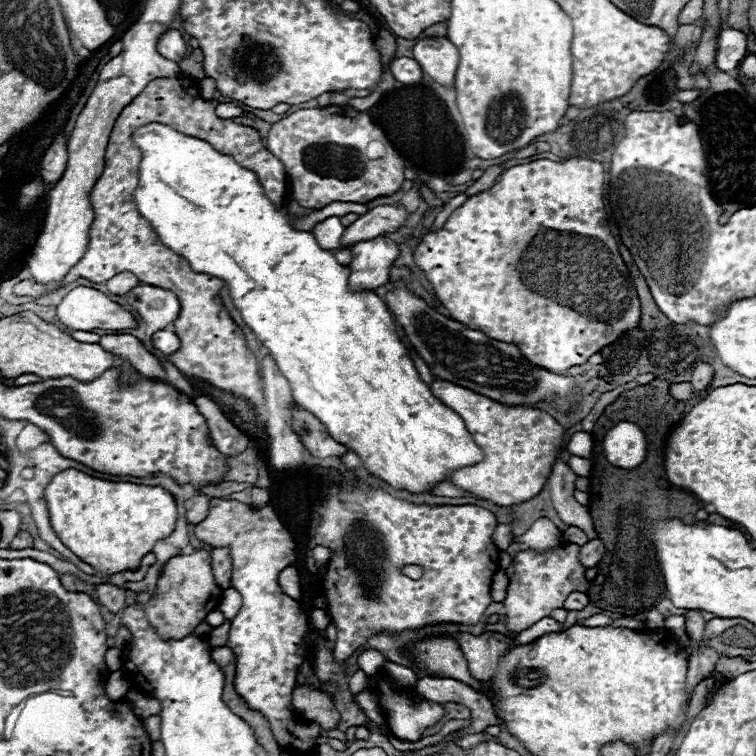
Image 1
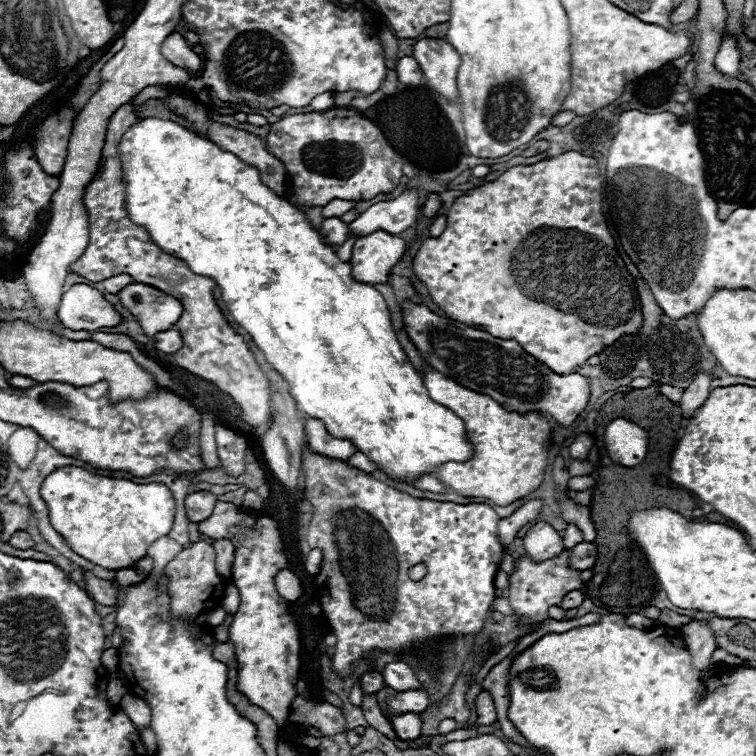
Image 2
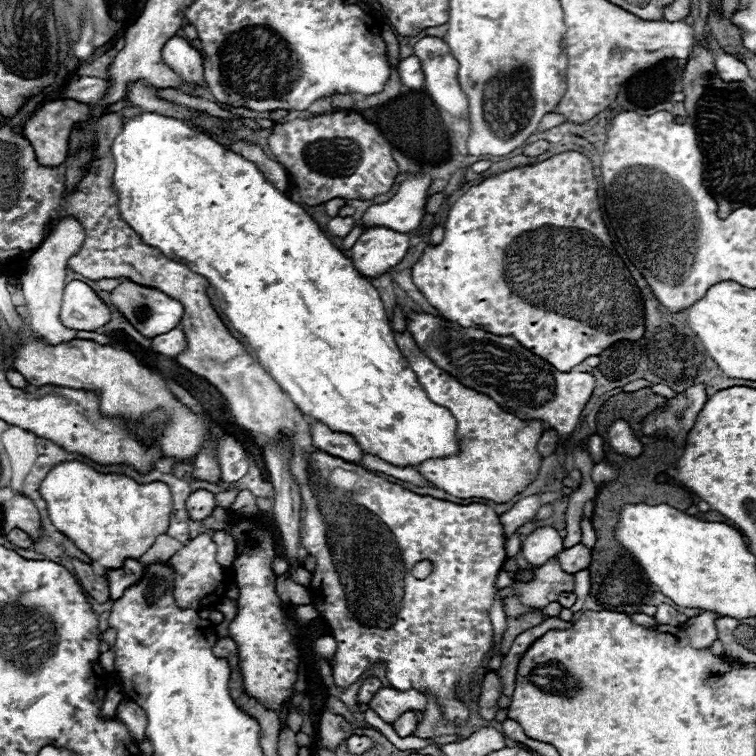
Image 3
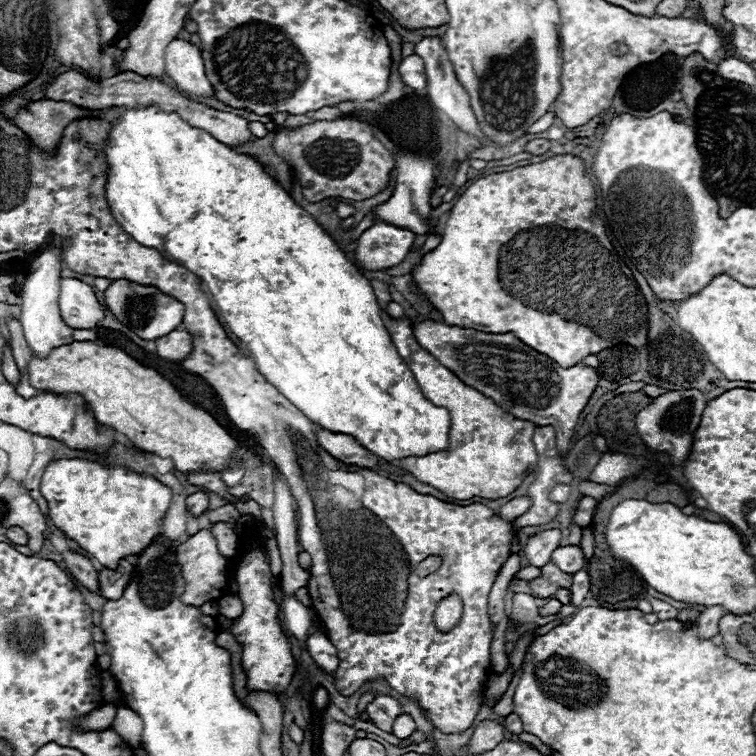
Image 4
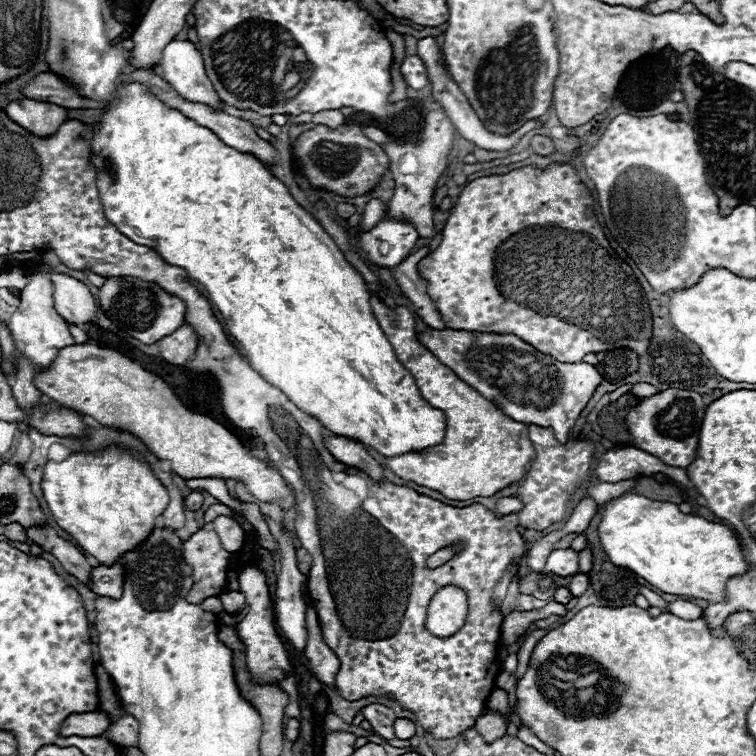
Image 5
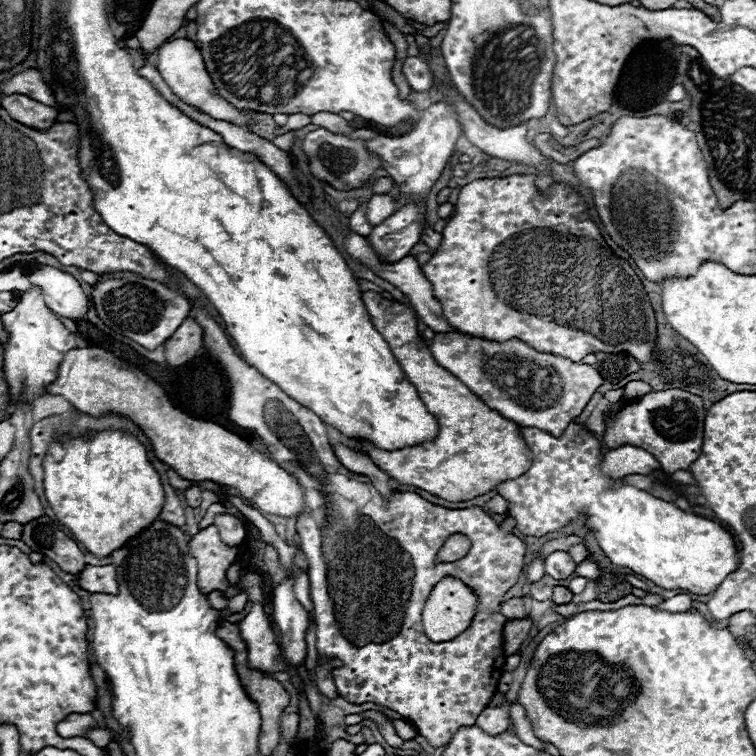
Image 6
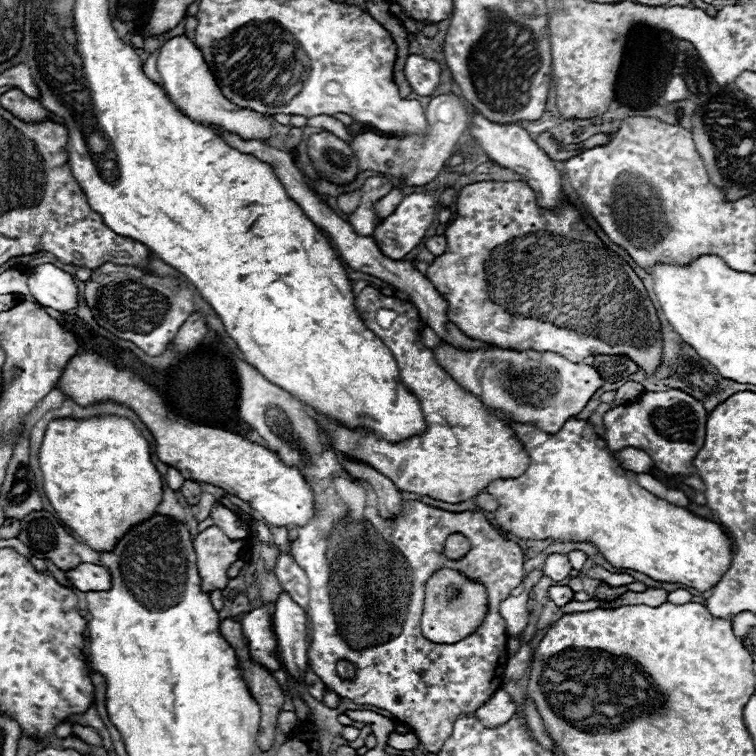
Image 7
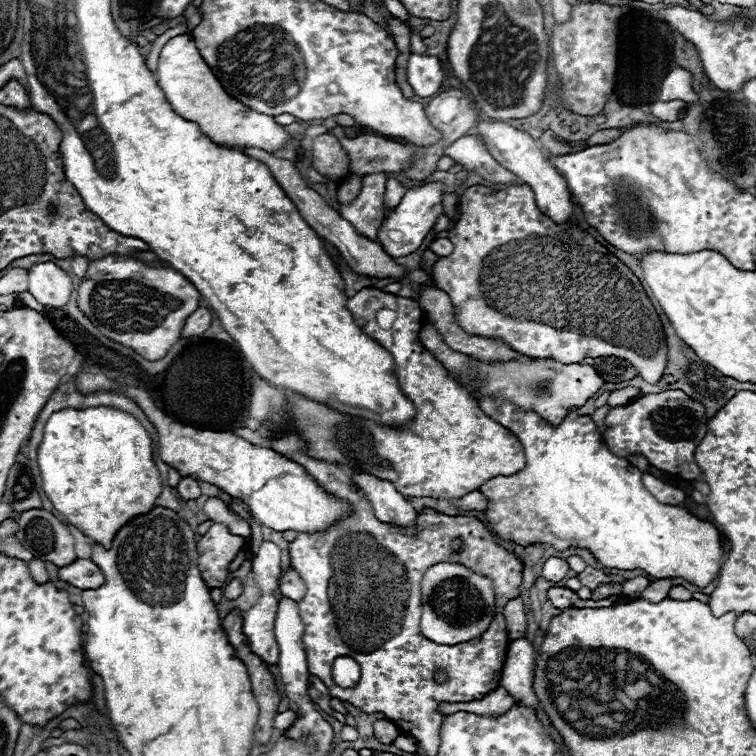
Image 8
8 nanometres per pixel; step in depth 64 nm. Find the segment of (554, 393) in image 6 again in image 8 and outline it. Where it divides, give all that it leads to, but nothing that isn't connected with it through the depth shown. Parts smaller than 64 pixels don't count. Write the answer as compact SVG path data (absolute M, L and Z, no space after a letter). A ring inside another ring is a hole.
M530 358L530 362L510 360L510 362L482 362L478 360L478 376L484 380L480 394L492 396L494 400L512 402L518 408L536 412L542 420L552 426L562 424L566 414L580 408L588 398L592 398L604 380L592 366L586 364L562 364L552 358Z

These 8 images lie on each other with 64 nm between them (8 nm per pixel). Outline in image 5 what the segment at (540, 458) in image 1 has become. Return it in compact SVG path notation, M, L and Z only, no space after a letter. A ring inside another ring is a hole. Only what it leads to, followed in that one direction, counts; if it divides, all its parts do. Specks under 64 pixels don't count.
M372 298L372 310L382 332L394 346L398 360L416 378L422 398L446 414L446 440L440 446L386 458L386 466L390 466L400 478L414 480L416 484L432 488L450 500L494 496L498 490L522 480L536 458L532 442L528 440L528 424L512 420L490 400L484 400L484 396L474 388L468 388L468 384L464 384L450 368L444 368L444 364L440 364L436 356L418 342L416 322L412 322L412 312L408 308L398 306L396 310L390 310L378 298Z

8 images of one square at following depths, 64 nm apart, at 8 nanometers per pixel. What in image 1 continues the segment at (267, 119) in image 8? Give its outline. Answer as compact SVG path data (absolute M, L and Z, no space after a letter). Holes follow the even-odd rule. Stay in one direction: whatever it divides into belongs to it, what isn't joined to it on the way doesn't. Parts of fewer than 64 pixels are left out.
M168 30L168 32L164 32L164 36L160 36L160 40L158 40L158 52L160 52L164 58L174 60L174 62L178 62L178 60L184 58L186 48L188 48L188 44L186 44L186 40L182 38L182 34L180 34L178 30Z

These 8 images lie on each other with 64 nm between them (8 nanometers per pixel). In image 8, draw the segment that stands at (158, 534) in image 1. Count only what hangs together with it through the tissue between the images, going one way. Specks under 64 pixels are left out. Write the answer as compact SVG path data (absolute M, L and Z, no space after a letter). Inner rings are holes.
M114 408L62 410L54 412L44 428L44 438L38 448L38 466L42 474L42 488L54 508L94 544L112 546L116 532L132 518L150 512L162 492L162 478L152 460L152 440L144 426L130 414Z

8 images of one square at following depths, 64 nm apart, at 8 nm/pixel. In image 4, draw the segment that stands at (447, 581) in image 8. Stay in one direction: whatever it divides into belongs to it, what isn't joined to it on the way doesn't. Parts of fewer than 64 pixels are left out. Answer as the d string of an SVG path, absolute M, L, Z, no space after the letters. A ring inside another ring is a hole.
M448 596L438 604L434 612L434 622L442 632L446 632L458 624L460 616L462 616L462 602L458 600L458 596Z

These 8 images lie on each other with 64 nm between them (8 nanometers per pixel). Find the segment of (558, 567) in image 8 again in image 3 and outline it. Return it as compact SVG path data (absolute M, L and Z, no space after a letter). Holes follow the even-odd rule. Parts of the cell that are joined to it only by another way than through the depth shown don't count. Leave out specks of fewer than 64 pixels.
M576 544L572 548L564 548L558 556L560 560L560 566L564 568L564 572L578 572L578 570L584 570L590 566L592 562L592 550L586 548L584 544Z

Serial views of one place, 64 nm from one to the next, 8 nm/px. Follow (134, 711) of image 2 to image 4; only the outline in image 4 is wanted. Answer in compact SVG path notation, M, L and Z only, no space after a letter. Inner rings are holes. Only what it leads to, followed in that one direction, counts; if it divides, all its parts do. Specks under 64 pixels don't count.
M120 704L120 710L116 712L116 720L112 722L112 728L130 744L130 746L140 746L142 742L142 728L144 722L142 718L132 712L132 708L128 708L126 704Z

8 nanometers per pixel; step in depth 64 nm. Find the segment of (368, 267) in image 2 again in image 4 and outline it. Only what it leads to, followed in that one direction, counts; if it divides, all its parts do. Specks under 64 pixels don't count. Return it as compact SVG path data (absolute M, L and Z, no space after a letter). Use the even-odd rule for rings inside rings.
M378 222L358 238L354 258L356 262L370 270L386 270L400 264L414 244L416 234L392 224Z

